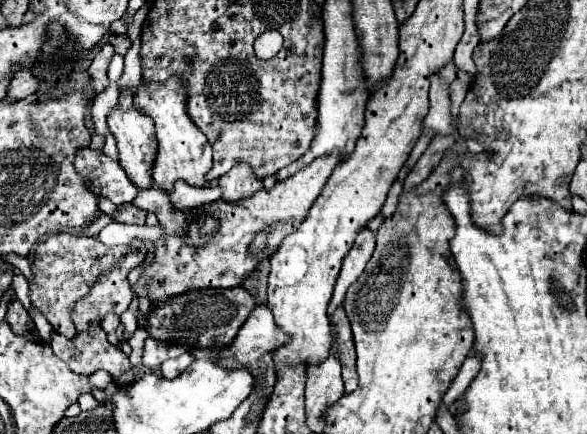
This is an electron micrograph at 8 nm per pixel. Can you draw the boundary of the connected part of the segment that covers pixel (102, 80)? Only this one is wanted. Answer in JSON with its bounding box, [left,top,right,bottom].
[87,45,113,95]

